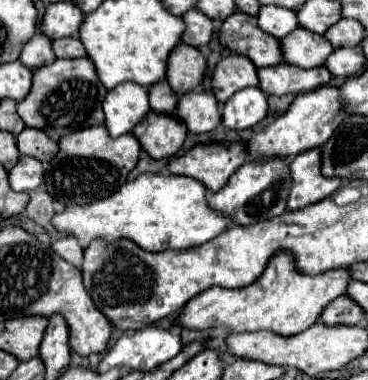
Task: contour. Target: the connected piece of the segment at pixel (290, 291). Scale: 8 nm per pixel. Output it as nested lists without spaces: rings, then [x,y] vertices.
[[[276,254],[268,262],[258,282],[240,290],[228,290],[218,286],[204,290],[194,300],[190,300],[190,304],[184,306],[182,314],[176,318],[176,324],[188,330],[226,326],[230,332],[268,330],[278,336],[292,336],[310,328],[318,320],[324,306],[344,294],[348,282],[350,276],[344,268],[330,270],[320,276],[306,276],[294,270],[294,258],[290,258],[290,254]]]

